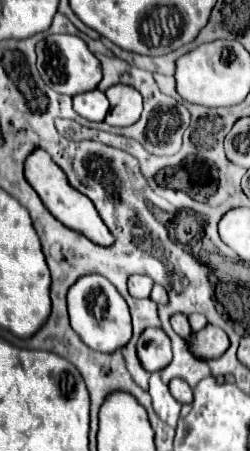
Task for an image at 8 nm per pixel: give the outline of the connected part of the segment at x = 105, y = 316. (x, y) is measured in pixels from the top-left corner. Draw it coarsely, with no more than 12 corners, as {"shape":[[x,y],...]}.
{"shape":[[102,274],[66,294],[74,332],[94,350],[132,338],[128,304]]}

